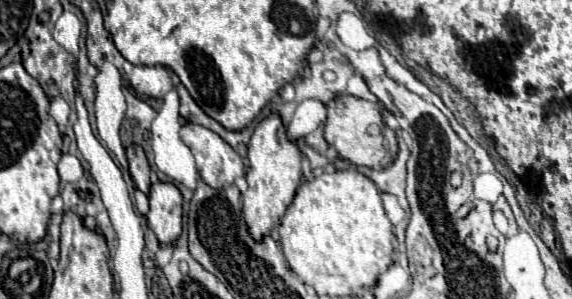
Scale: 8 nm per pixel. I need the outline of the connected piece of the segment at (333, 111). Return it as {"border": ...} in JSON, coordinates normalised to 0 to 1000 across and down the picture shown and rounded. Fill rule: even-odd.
{"border":[[[598,314],[573,348],[573,401],[570,401],[570,428],[566,428],[566,462],[577,488],[587,495],[594,528],[608,535],[619,555],[640,555],[640,562],[668,569],[668,562],[678,562],[696,515],[692,448],[668,401],[668,355],[657,341],[643,341],[643,334],[612,321],[612,314]],[[647,415],[664,421],[661,455],[640,448],[640,428]]]}

